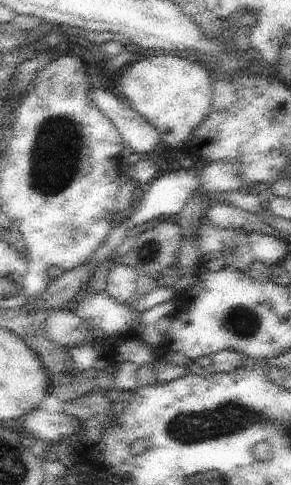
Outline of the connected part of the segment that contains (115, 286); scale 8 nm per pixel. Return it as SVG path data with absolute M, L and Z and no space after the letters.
M120 260L115 261L108 276L108 286L105 291L117 302L128 304L137 294L137 279L139 275L134 268L126 266Z

